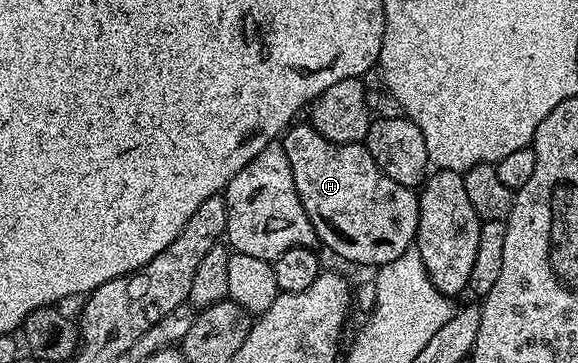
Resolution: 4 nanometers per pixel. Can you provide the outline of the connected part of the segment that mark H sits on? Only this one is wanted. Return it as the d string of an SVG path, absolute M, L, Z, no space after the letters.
M308 122L291 124L281 137L280 143L284 154L288 154L288 166L292 166L292 178L296 182L296 194L300 194L300 202L312 222L314 235L319 245L322 243L324 247L331 248L340 259L347 260L350 264L374 264L373 266L394 262L396 258L400 258L400 254L408 251L412 246L412 241L415 239L418 227L418 192L415 189L400 186L400 182L392 182L392 178L388 178L388 174L384 174L380 170L380 166L376 166L376 162L372 158L370 151L366 149L365 143L337 144L328 138L324 138L324 134L320 134Z

